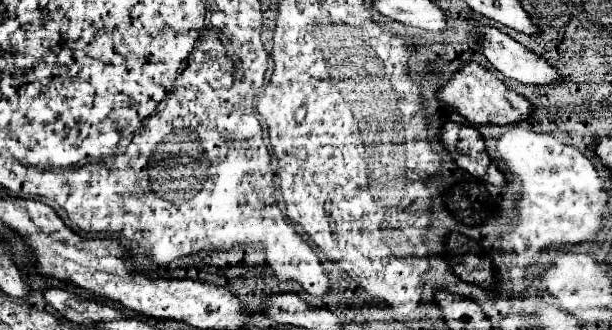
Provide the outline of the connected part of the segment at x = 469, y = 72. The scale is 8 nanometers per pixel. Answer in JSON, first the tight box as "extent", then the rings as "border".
{"extent":[439,62,533,126],"border":[[[475,62],[465,64],[457,74],[453,74],[453,80],[449,80],[439,90],[439,98],[445,104],[455,106],[459,110],[459,114],[463,114],[473,126],[481,126],[481,124],[497,124],[497,126],[517,124],[517,122],[529,120],[531,114],[533,114],[533,104],[531,102],[527,102],[523,96],[509,90],[493,72],[485,70],[483,66],[479,66]]]}

